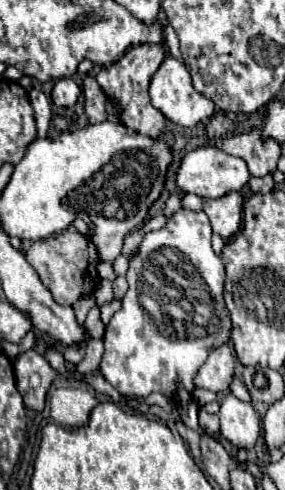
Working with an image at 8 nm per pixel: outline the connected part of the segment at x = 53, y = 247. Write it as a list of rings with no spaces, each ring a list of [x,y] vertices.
[[[65,230],[51,238],[31,242],[25,250],[25,258],[31,264],[31,268],[35,268],[41,282],[49,288],[49,292],[53,294],[53,300],[57,304],[73,306],[79,296],[95,290],[95,284],[97,284],[95,266],[99,262],[97,250],[89,238],[81,236],[75,230]]]

